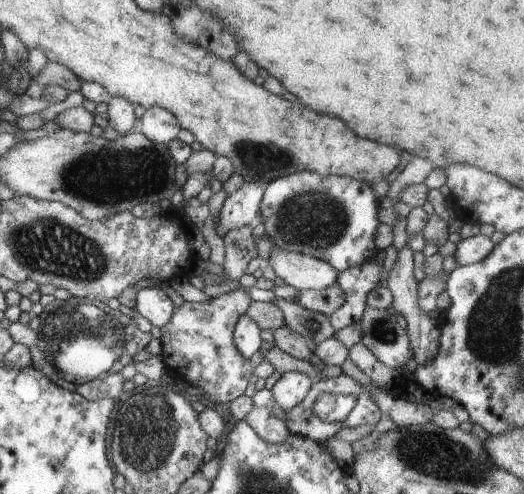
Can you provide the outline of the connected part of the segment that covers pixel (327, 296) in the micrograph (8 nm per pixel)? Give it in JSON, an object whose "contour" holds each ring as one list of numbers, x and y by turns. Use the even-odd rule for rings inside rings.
{"contour":[[336,282,332,286,323,288,322,290,301,290,295,302,309,311,330,316,334,311,337,311,344,302,346,302,345,298,345,292]]}

